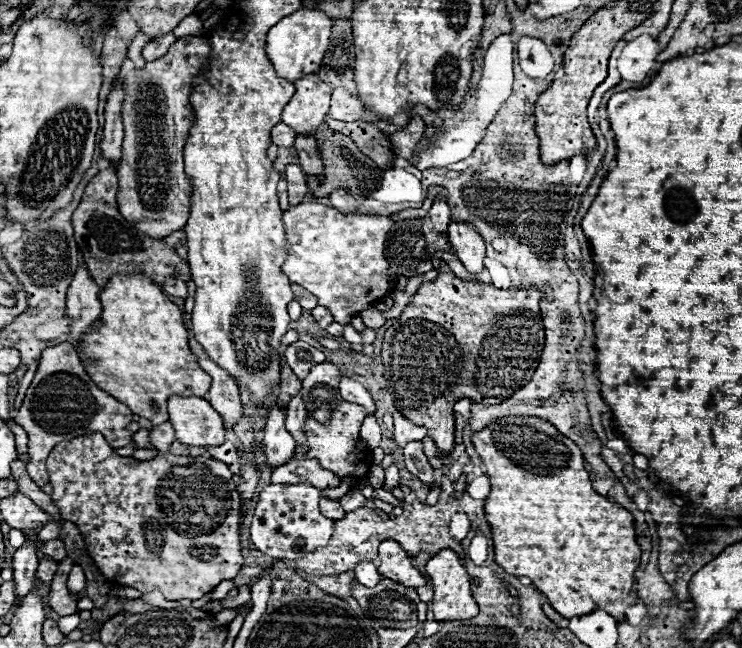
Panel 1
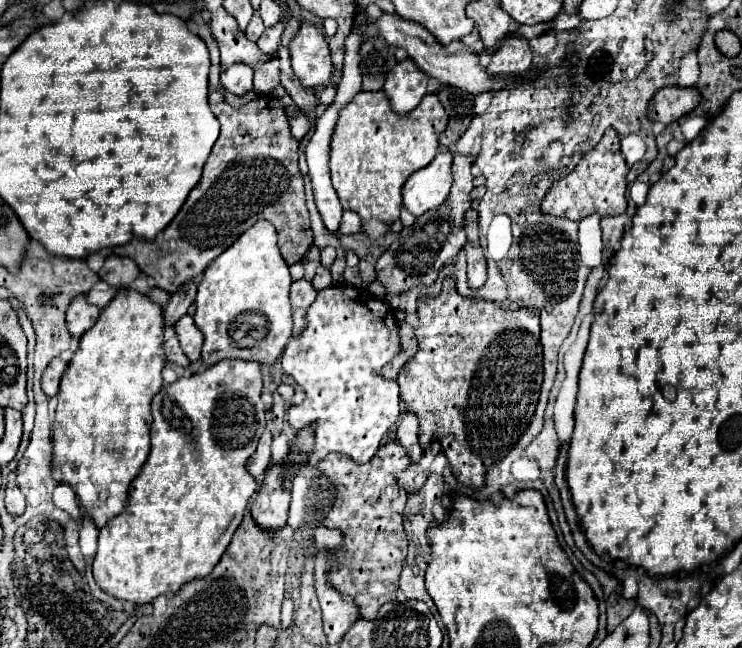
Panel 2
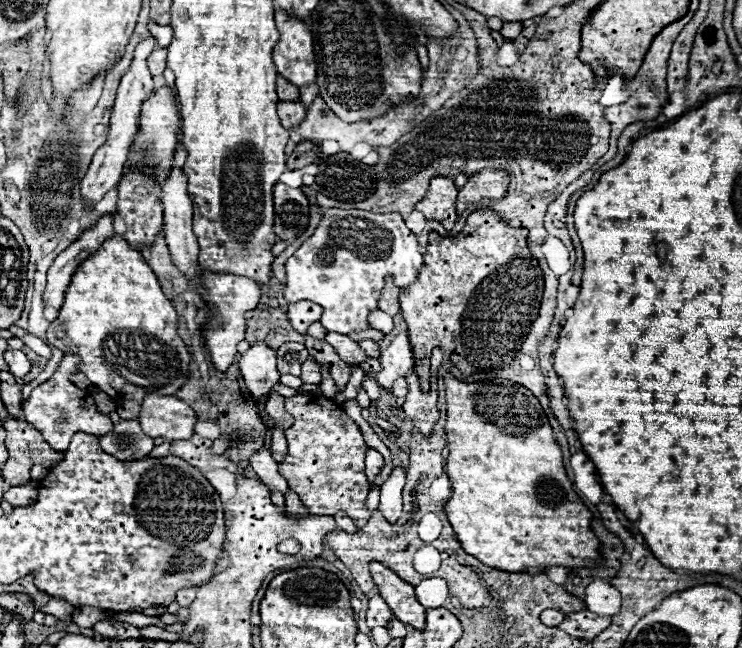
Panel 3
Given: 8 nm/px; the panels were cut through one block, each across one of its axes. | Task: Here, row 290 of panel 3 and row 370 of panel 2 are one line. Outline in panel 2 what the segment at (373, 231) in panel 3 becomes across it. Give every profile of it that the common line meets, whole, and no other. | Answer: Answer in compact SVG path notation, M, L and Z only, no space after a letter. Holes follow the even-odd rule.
M346 284L318 292L316 302L308 310L308 328L302 332L302 336L290 338L280 360L284 372L290 374L296 380L296 384L302 386L302 390L306 392L302 404L288 406L288 424L294 432L312 426L314 446L310 454L316 457L316 462L330 452L350 454L350 458L358 464L372 460L384 434L400 416L398 384L384 380L380 374L382 366L388 364L398 352L398 324L394 318L394 310L390 310L390 306L384 300L378 300L366 290L362 292Z

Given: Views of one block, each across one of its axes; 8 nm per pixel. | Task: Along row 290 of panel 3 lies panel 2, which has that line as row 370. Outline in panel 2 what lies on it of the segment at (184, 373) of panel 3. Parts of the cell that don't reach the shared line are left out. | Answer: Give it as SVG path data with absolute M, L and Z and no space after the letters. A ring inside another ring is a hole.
M118 290L108 306L100 310L96 326L80 338L80 344L68 362L60 382L58 408L54 414L54 466L80 498L80 506L92 516L96 526L118 516L128 500L128 488L150 452L150 404L162 388L164 368L164 310L146 294L136 290Z

